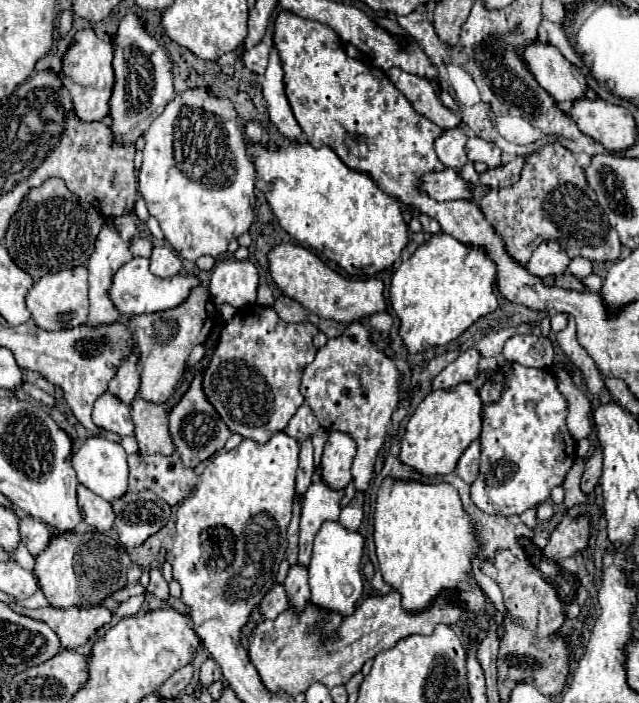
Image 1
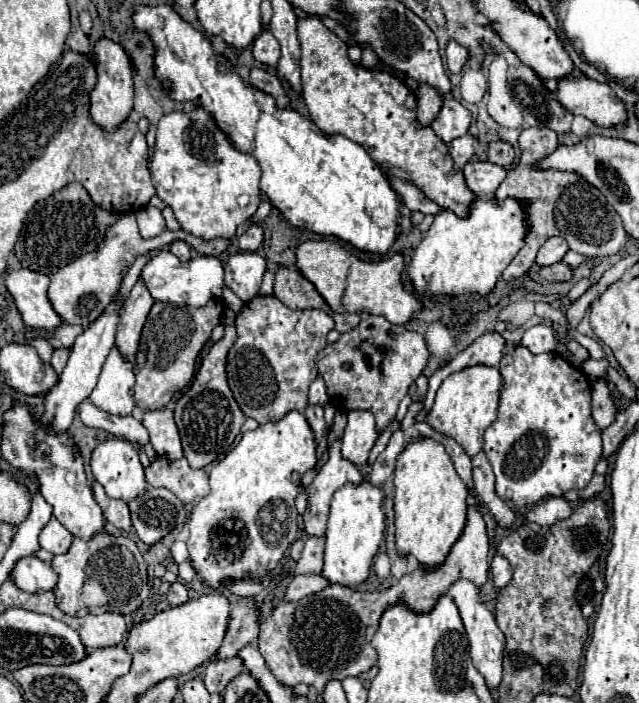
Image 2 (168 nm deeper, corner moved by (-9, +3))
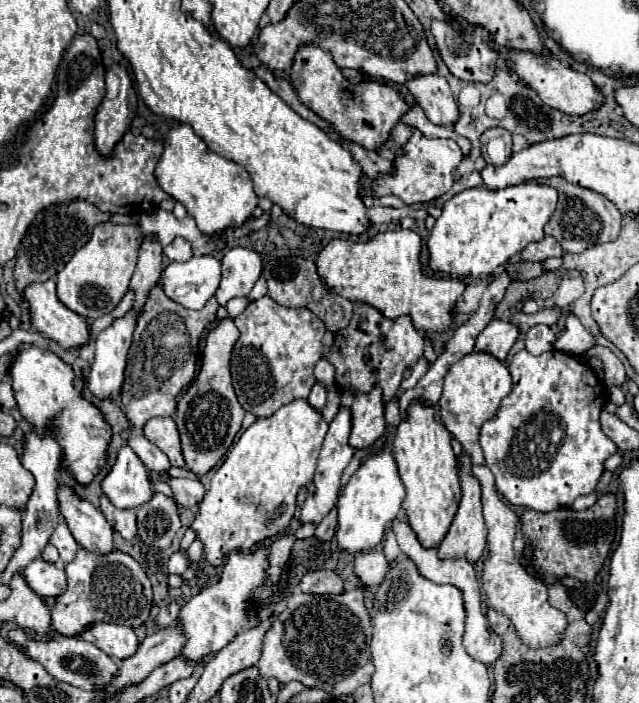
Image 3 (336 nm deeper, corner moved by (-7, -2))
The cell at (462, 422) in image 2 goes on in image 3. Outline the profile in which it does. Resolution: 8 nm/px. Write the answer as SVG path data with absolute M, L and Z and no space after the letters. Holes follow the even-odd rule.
M472 351L450 367L444 379L444 393L440 397L440 417L446 429L462 443L474 465L484 465L484 455L478 443L480 427L498 409L500 401L512 391L512 377L504 361L490 353Z

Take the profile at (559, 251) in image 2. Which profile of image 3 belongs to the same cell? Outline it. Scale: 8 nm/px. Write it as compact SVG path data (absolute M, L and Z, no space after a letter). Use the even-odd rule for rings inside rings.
M546 235L544 239L540 239L536 243L528 243L520 251L520 257L524 261L538 261L540 263L540 261L544 261L548 257L562 257L562 249L560 249L560 243L554 237Z

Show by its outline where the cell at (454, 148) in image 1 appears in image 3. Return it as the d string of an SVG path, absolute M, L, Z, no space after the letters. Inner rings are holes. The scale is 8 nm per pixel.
M418 75L406 81L408 91L416 103L424 109L426 117L436 125L448 125L458 121L458 105L452 97L450 85L440 75Z

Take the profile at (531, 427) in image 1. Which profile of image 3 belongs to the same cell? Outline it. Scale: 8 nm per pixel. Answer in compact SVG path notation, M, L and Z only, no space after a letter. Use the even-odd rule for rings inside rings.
M522 349L512 357L508 369L514 381L512 393L502 399L494 417L480 429L480 445L486 457L486 467L496 477L498 493L502 493L502 497L512 505L542 513L570 509L576 497L588 495L596 489L596 483L604 473L606 459L618 451L616 443L602 431L598 421L600 411L606 405L608 389L594 369L582 361L582 357L556 349L538 357Z

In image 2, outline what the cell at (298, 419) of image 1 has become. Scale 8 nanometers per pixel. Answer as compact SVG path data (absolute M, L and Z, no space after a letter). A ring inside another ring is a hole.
M318 376L312 386L310 386L310 394L308 394L308 404L310 406L326 406L328 404L328 396L326 396L326 386L324 386L324 380Z

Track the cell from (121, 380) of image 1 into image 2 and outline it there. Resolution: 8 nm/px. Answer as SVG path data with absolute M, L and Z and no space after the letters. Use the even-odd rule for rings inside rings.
M136 282L136 286L132 288L128 300L126 300L126 308L122 312L122 320L118 324L118 334L116 334L116 350L120 352L120 356L132 364L132 372L138 374L138 362L136 362L136 354L138 354L138 342L140 342L140 332L142 326L146 322L146 316L152 308L154 300L152 296L146 292L146 286L142 282Z

